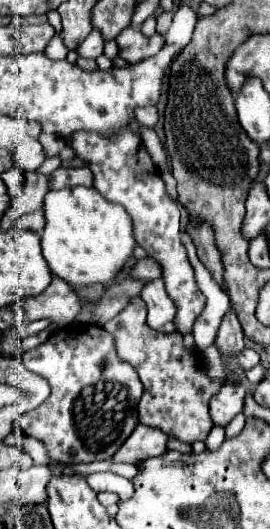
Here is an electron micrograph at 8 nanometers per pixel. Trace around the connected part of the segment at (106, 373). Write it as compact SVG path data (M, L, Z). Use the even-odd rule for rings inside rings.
M75 323L55 331L47 343L29 349L21 361L31 373L49 381L51 395L35 411L19 417L25 435L45 443L51 459L91 463L111 459L139 423L137 405L143 385L133 367L117 361L113 337L93 323Z

